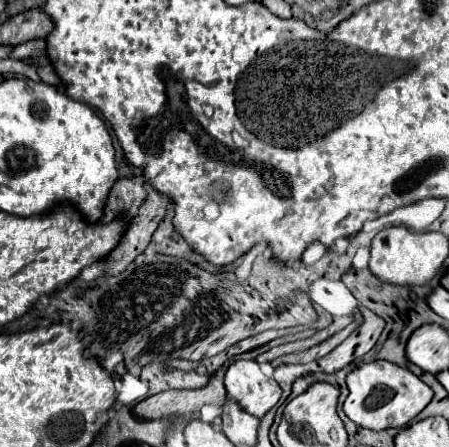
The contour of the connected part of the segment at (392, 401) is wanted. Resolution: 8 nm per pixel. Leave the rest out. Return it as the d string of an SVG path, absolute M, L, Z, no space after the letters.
M376 360L368 362L356 370L352 370L346 376L348 384L348 398L344 402L344 412L346 416L370 430L384 430L384 428L402 428L406 426L412 418L416 418L432 400L432 388L424 384L416 374L410 370L396 366L388 360Z

